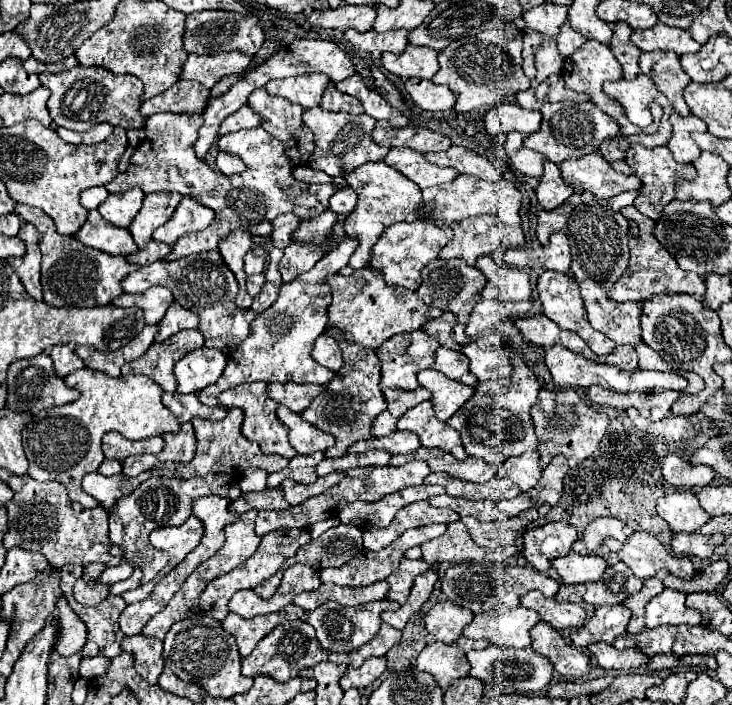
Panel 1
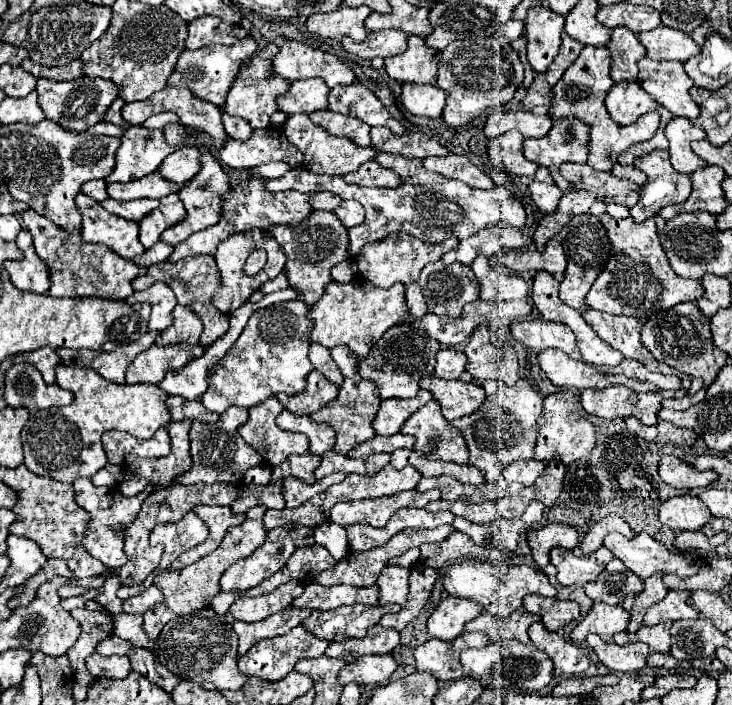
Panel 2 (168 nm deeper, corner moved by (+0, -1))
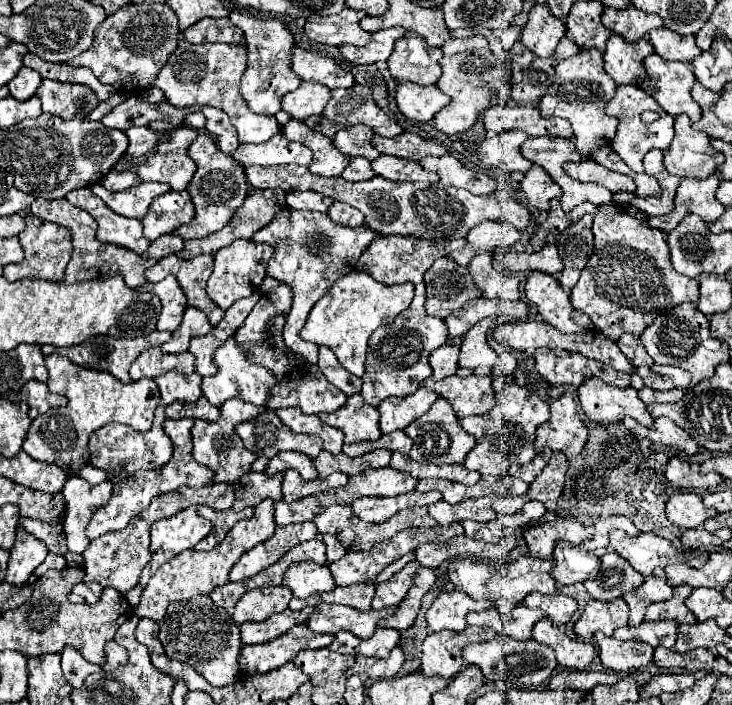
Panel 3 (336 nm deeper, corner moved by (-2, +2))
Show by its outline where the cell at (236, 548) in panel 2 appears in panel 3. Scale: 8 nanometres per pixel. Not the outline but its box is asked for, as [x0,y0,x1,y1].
[136,500,276,622]

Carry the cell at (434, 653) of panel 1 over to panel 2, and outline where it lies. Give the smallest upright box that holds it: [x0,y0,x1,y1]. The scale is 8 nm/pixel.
[414,633,488,681]

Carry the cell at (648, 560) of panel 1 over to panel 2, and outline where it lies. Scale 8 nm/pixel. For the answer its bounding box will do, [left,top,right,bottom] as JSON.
[604,533,704,579]

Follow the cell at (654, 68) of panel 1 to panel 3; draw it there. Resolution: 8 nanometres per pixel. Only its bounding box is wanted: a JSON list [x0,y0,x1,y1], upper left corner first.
[642,54,702,122]

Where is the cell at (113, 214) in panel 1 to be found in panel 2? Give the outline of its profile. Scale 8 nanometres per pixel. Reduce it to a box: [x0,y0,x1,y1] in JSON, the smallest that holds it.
[102,199,158,221]

